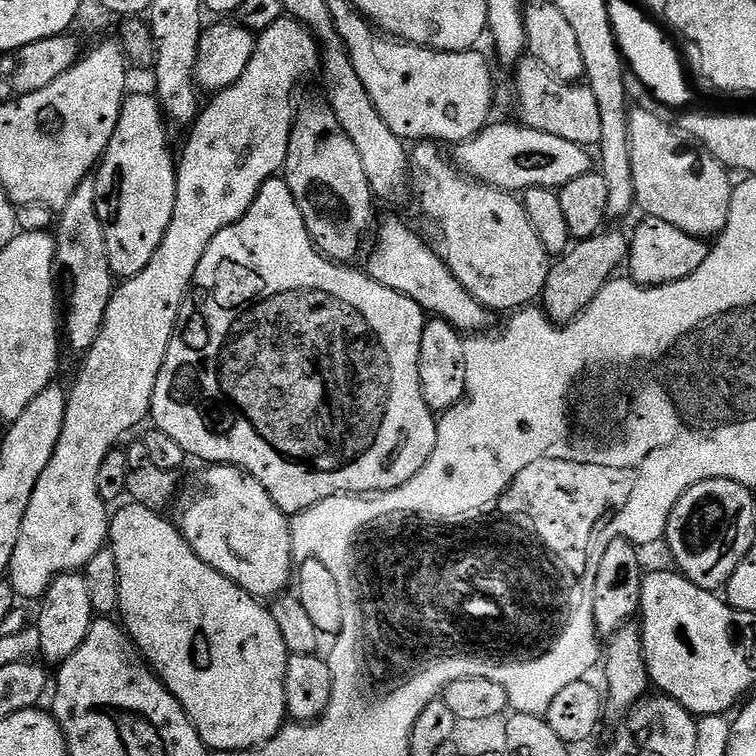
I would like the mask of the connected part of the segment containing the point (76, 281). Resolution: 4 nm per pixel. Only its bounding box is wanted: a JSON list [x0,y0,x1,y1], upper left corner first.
[55,178,114,354]

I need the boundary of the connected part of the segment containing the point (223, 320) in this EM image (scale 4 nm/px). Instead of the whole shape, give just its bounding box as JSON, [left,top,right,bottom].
[150,178,437,498]

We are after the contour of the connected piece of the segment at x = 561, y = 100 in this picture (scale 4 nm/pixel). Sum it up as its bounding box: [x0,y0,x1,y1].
[515,58,602,149]

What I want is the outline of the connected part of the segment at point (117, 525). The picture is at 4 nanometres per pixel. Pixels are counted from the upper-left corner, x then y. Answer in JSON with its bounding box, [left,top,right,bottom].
[108,502,290,754]

